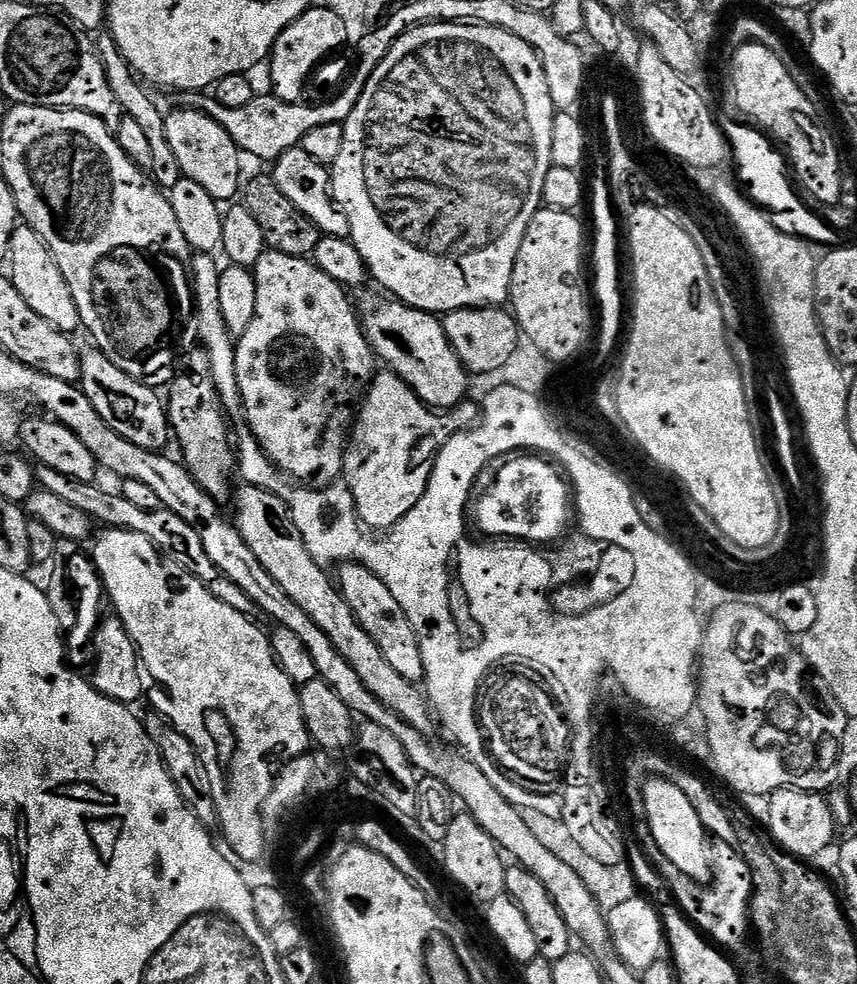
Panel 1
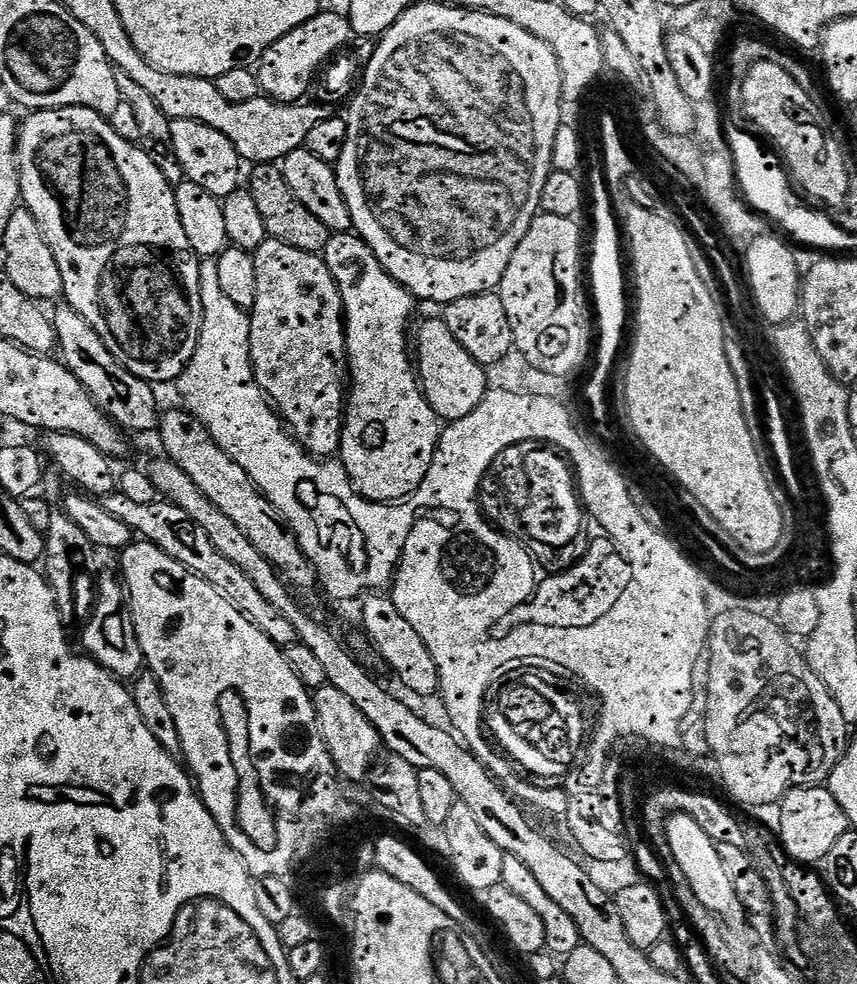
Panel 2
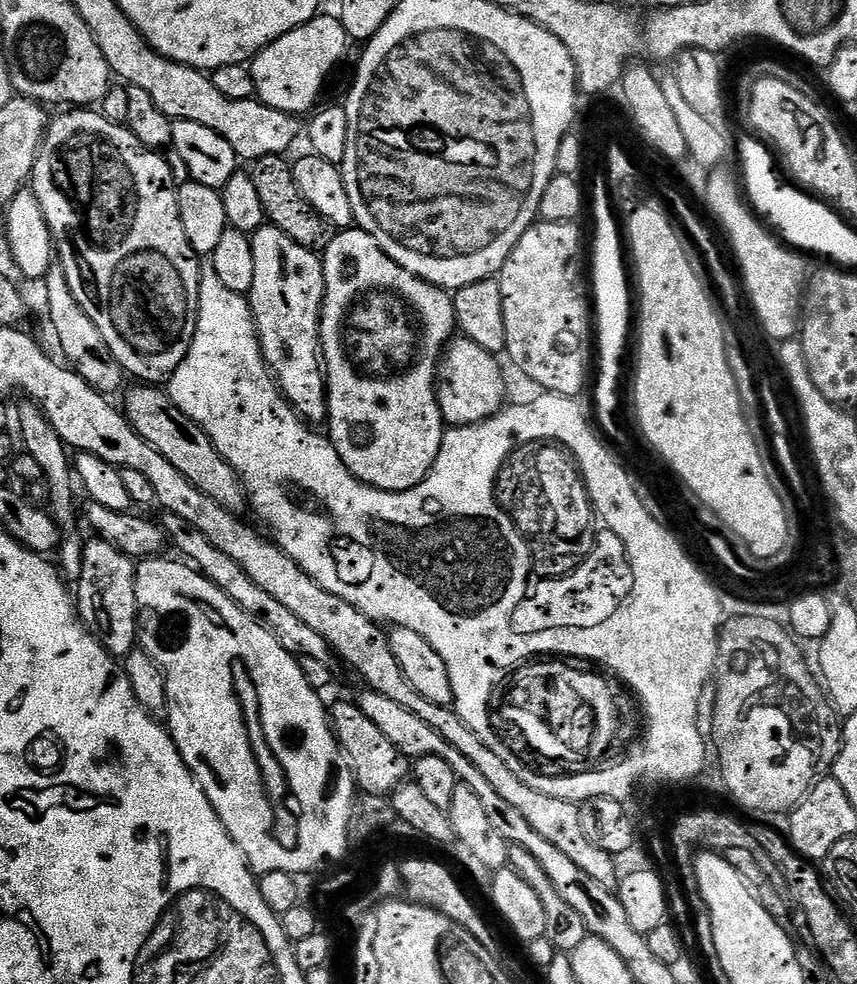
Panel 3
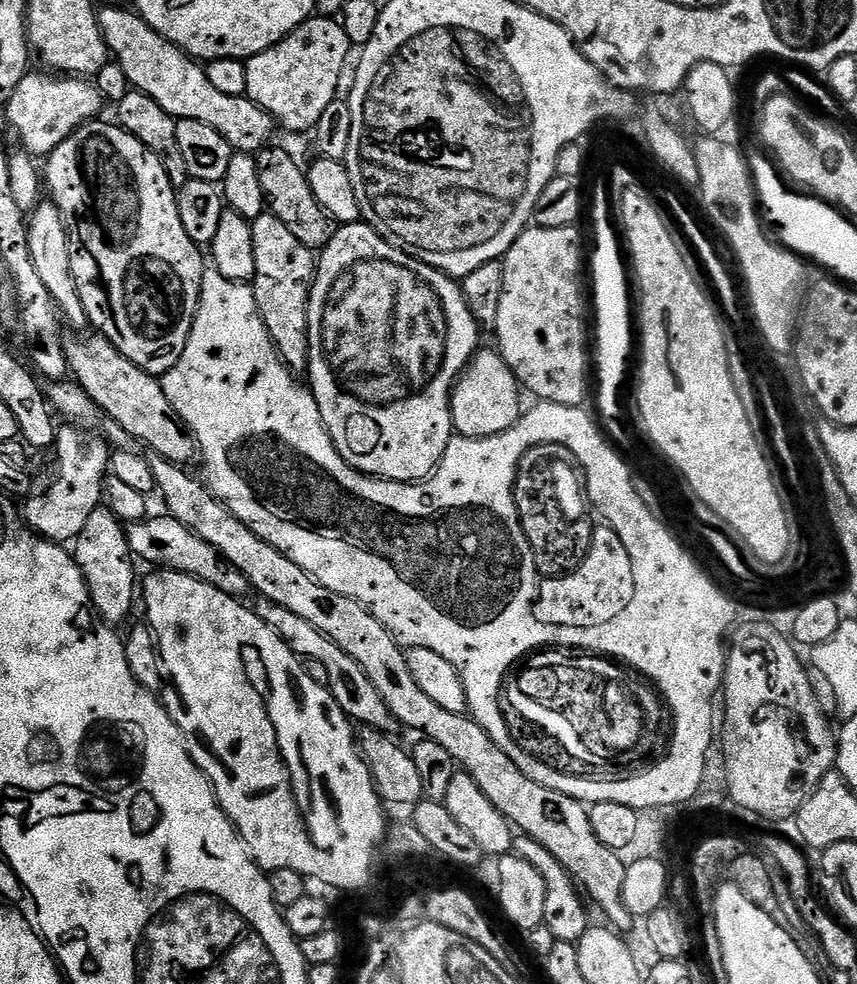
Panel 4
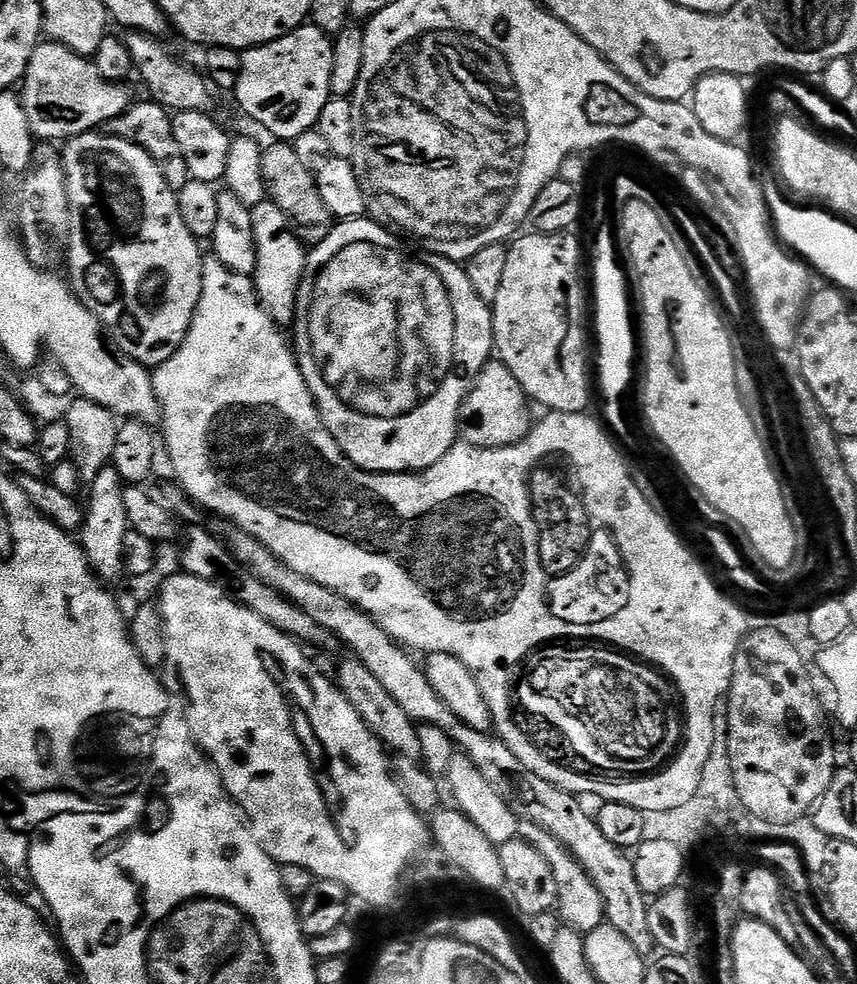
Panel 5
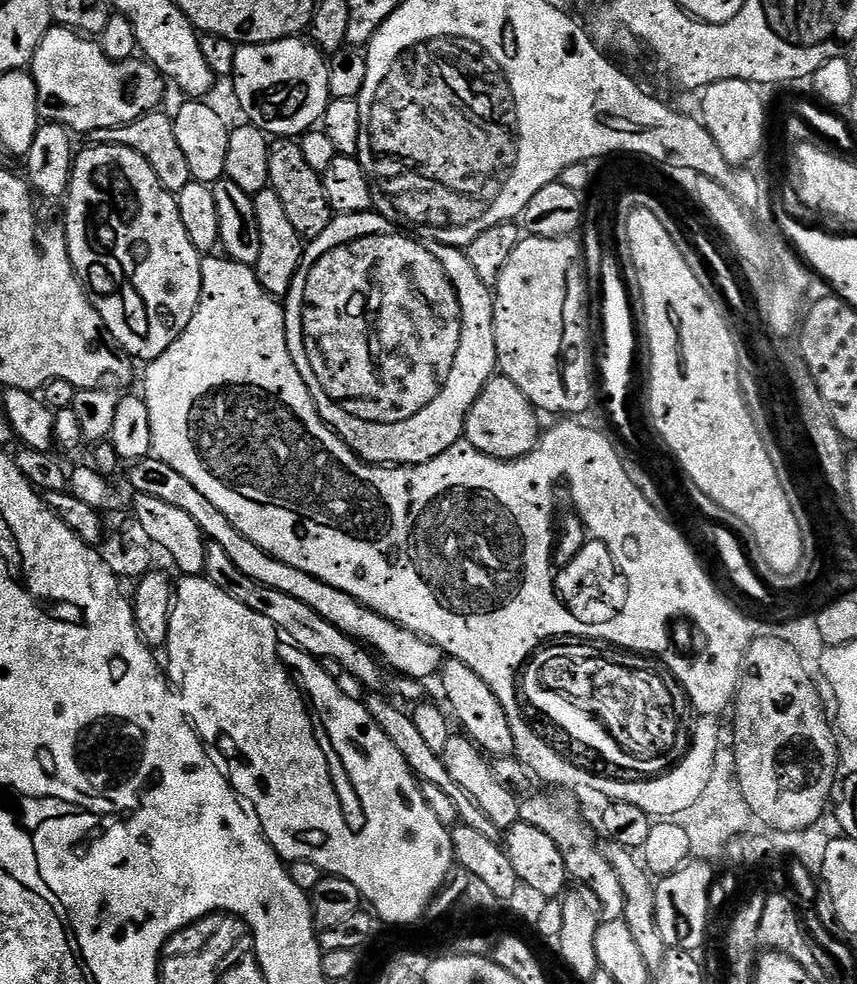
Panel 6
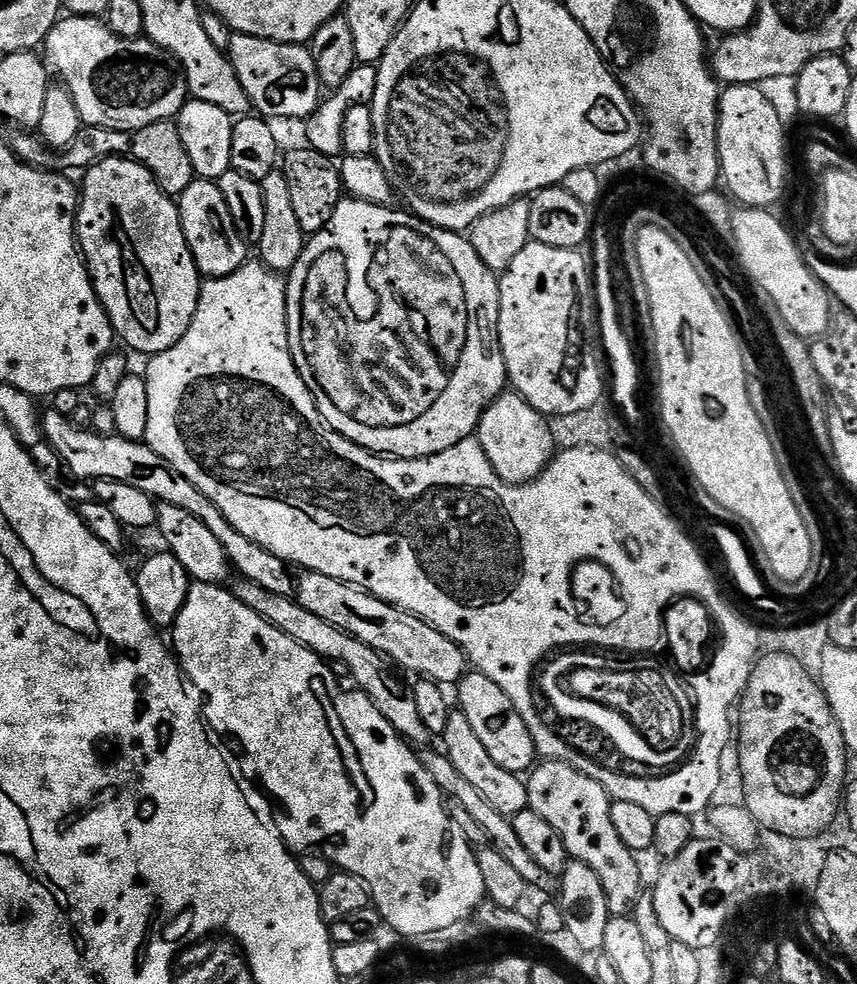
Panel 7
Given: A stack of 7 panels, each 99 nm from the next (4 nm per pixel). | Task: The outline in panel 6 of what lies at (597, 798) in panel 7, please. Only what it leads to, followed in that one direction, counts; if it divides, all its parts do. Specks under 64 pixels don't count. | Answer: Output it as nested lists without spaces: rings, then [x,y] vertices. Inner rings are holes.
[[[544,790],[541,796],[525,799],[520,805],[520,818],[523,823],[538,826],[542,834],[554,838],[554,846],[562,850],[562,858],[568,867],[569,877],[581,885],[592,888],[599,900],[603,915],[608,918],[620,918],[624,915],[624,895],[620,879],[611,864],[604,858],[584,816],[580,813],[580,804],[575,795],[567,790]]]

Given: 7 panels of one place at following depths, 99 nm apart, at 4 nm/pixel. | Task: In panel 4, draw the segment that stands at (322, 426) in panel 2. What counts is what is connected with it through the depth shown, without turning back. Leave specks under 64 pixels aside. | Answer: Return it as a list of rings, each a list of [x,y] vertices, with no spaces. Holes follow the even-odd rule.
[[[271,214],[253,220],[252,233],[256,267],[254,291],[260,316],[281,360],[293,373],[303,373],[308,366],[308,289],[317,266],[313,249],[302,246],[302,242],[286,230],[286,222]]]

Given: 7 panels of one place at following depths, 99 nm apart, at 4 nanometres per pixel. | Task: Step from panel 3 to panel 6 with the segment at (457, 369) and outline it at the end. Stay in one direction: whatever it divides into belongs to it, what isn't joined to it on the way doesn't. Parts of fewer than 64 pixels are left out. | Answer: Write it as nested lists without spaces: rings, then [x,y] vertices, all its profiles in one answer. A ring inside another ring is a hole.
[[[497,374],[488,381],[482,394],[478,394],[470,406],[470,414],[464,423],[464,436],[468,443],[496,460],[521,460],[536,449],[541,435],[536,409],[526,394],[522,394],[522,390],[518,390],[518,386],[514,386],[514,382],[510,382],[510,378],[503,374]]]

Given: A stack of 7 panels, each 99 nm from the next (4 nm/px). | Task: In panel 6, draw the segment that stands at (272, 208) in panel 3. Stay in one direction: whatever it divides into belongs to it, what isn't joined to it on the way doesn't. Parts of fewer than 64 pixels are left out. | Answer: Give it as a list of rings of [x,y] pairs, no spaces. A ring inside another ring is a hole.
[[[276,138],[269,143],[268,153],[270,154],[270,174],[268,183],[282,198],[282,206],[286,209],[286,218],[298,230],[301,241],[311,242],[317,240],[330,226],[334,213],[326,196],[324,182],[319,171],[312,169],[308,156],[299,148],[297,141],[292,138]]]

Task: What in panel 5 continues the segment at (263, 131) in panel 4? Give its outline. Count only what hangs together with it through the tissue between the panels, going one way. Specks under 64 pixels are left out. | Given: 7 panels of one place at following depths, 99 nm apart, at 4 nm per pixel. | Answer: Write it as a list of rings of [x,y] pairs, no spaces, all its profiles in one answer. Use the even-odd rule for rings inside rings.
[[[129,31],[123,37],[132,55],[135,71],[140,72],[144,84],[148,87],[147,95],[163,108],[177,112],[203,112],[211,109],[212,96],[208,93],[210,84],[199,71],[195,72],[188,64],[183,64],[170,49],[157,37],[148,36],[145,32]]]

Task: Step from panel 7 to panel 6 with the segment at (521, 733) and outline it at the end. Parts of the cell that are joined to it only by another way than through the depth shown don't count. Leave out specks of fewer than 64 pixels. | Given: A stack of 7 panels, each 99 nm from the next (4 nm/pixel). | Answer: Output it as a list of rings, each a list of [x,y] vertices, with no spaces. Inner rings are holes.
[[[451,658],[445,659],[444,666],[438,673],[439,680],[444,687],[444,696],[448,699],[447,707],[450,712],[452,707],[451,715],[460,719],[461,726],[465,728],[461,729],[468,739],[489,757],[511,757],[516,751],[514,733],[510,730],[510,718],[506,718],[506,710],[502,710],[502,702],[498,702],[494,690],[490,690],[490,686],[486,686],[486,682],[482,682],[482,678],[478,678],[478,674],[470,670],[470,666]]]

